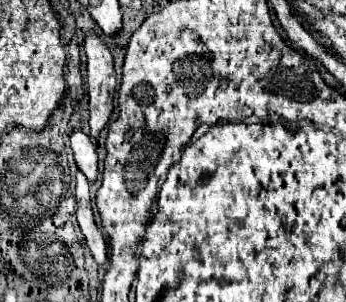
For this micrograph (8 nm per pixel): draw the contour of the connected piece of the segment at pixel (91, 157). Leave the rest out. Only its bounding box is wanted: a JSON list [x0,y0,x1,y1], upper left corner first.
[71,130,97,182]

